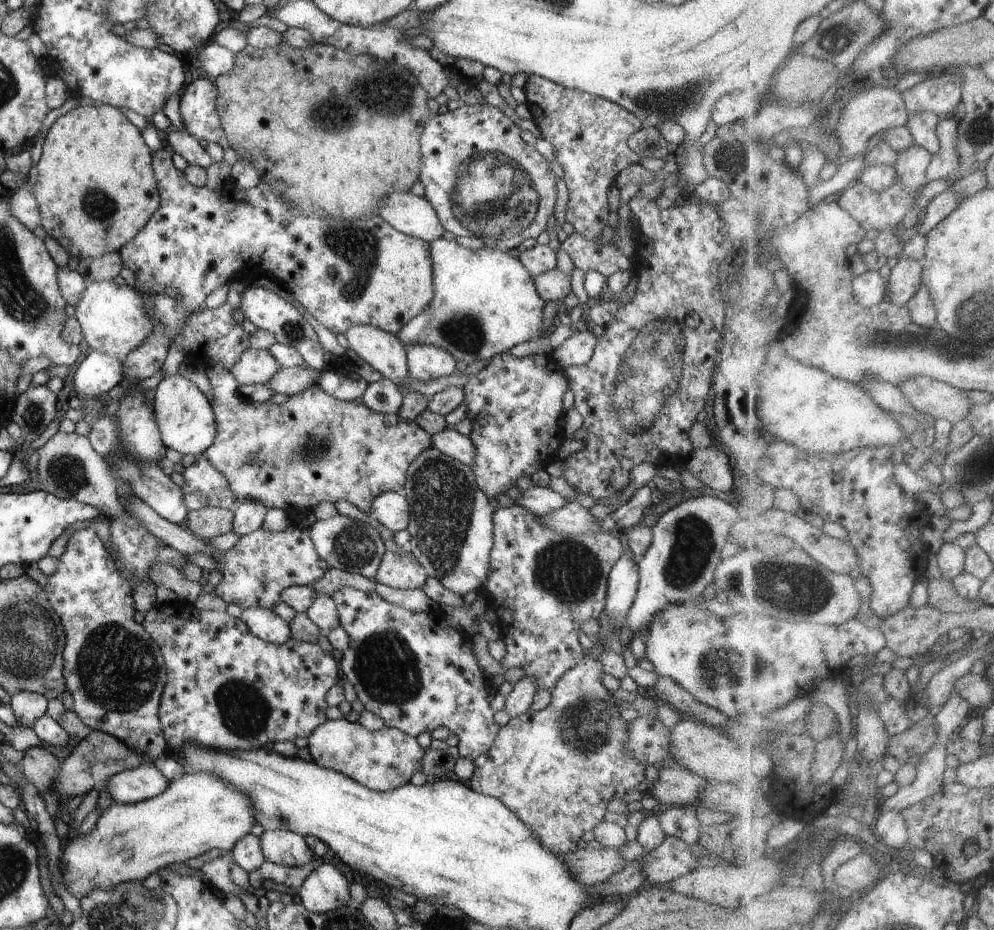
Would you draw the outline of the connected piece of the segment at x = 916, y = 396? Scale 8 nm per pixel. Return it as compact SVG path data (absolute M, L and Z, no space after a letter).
M932 377L908 379L900 387L922 412L952 423L968 420L977 405L967 391Z

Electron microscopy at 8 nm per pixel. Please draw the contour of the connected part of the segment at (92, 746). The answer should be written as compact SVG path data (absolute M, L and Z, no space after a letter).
M90 731L76 746L71 748L70 754L61 757L61 765L59 766L56 780L53 781L55 791L61 796L62 794L70 794L72 796L85 795L91 790L100 792L107 785L108 779L119 772L126 769L134 768L144 761L148 761L143 757L139 757L127 747L123 742L116 740L113 736L100 731Z

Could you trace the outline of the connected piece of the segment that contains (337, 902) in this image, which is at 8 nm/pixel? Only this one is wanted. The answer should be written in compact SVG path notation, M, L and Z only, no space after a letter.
M334 866L316 867L294 891L306 910L313 913L337 911L350 900L350 884Z

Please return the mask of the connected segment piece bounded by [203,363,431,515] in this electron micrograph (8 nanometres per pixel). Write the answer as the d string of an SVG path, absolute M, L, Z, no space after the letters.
M216 363L205 372L208 375L211 387L213 388L213 400L210 401L215 414L217 424L217 433L214 442L203 452L206 458L229 480L233 493L237 496L238 503L246 499L259 500L267 506L267 510L271 508L280 508L280 510L290 510L296 508L300 512L308 512L313 510L316 504L321 502L335 503L338 500L346 500L350 504L358 507L358 510L364 514L371 515L372 501L383 492L396 491L401 492L406 484L406 471L413 462L414 457L418 456L423 450L431 447L431 436L420 428L414 421L407 423L396 415L387 415L371 411L362 401L341 401L332 395L326 394L319 385L309 388L297 395L289 395L289 400L281 405L272 403L270 400L263 403L258 401L244 400L244 398L236 392L236 380L233 374L223 366L222 363Z

